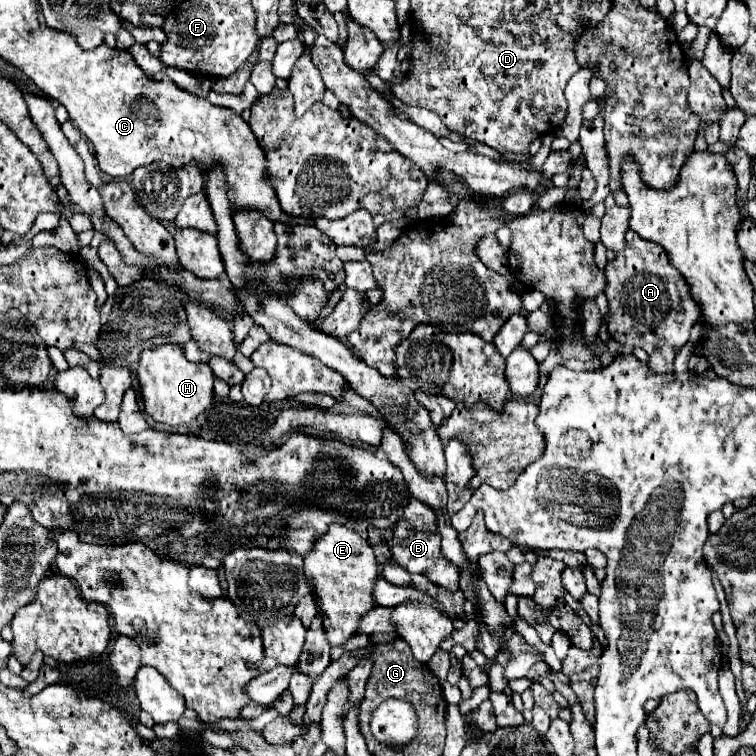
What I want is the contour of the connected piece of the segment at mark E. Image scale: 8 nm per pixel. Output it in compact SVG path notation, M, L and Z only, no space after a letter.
M335 524L323 540L315 542L315 550L305 556L305 576L315 586L329 644L341 646L349 636L359 632L361 618L377 606L373 600L373 586L377 580L373 548L355 530Z

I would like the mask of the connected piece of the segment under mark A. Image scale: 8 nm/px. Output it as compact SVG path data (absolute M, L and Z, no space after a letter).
M633 230L627 232L627 248L607 262L605 268L607 288L605 296L611 304L609 334L619 344L643 348L649 354L649 362L673 364L675 354L689 340L689 330L701 314L701 306L691 296L689 284L669 262L667 252L651 242L639 238Z

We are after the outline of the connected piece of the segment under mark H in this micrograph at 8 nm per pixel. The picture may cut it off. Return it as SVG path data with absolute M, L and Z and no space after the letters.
M163 344L143 350L139 360L139 390L145 412L155 420L169 426L181 426L195 420L213 396L213 372L209 364L189 362L181 344Z

